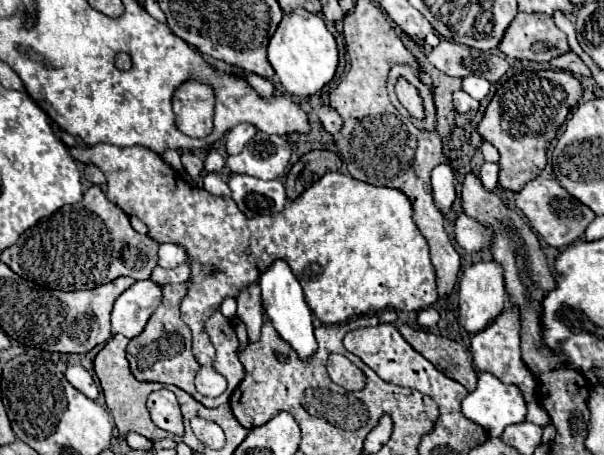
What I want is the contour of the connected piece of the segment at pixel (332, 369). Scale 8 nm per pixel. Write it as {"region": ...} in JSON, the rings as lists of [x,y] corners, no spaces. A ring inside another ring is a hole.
{"region":[[[330,354],[328,374],[338,386],[344,386],[346,390],[364,388],[364,374],[342,354]]]}

